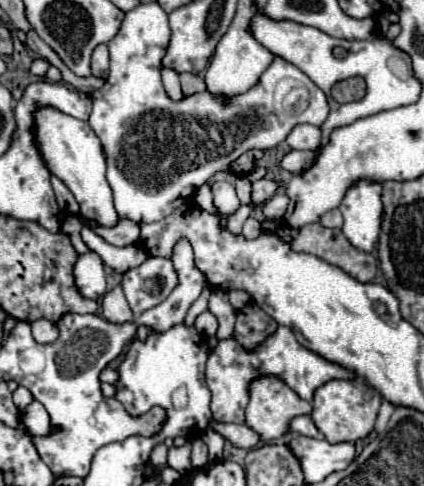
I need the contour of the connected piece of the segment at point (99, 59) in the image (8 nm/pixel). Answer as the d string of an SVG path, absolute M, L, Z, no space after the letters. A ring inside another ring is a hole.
M100 44L92 54L92 74L106 78L108 76L108 48Z

